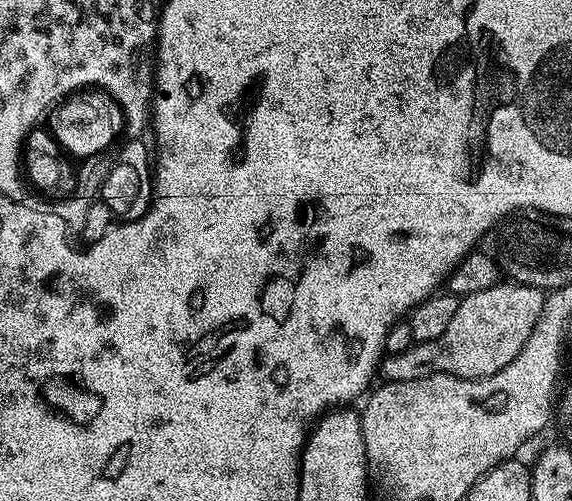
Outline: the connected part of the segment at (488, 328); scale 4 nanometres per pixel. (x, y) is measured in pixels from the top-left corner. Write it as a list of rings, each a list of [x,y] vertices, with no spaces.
[[[497,281],[490,289],[482,289],[482,293],[463,296],[458,313],[454,313],[442,337],[413,343],[410,349],[402,349],[402,353],[385,354],[380,361],[379,374],[384,374],[383,378],[390,383],[431,375],[453,375],[463,379],[490,377],[506,369],[506,365],[522,353],[522,345],[526,345],[530,333],[534,333],[534,325],[538,325],[545,298],[541,288],[511,281]]]

